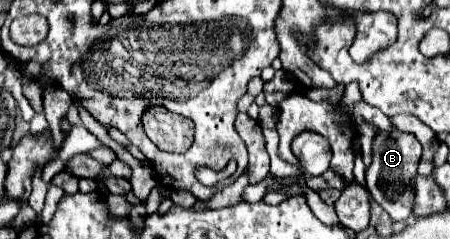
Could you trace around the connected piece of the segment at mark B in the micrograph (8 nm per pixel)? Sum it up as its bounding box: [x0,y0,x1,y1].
[366,127,422,221]

